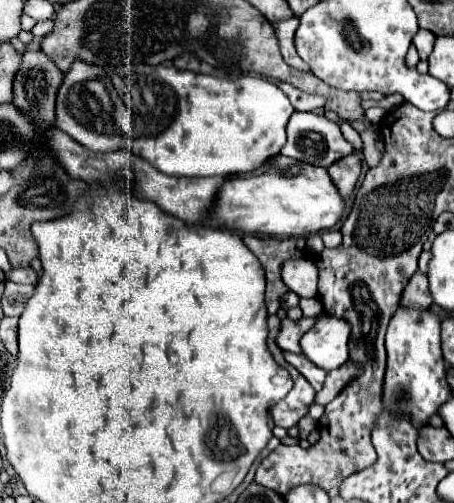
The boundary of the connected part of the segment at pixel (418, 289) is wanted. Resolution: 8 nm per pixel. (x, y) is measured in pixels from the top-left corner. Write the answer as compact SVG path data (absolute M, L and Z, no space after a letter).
M417 269L417 273L409 279L409 283L403 291L401 303L407 305L407 307L413 307L413 309L427 309L431 305L431 301L433 299L431 299L431 293L429 293L427 275Z

